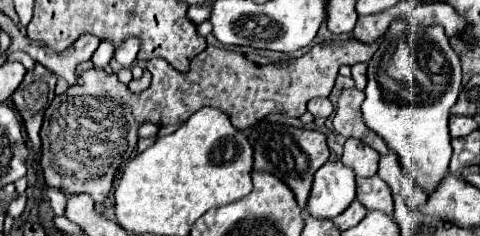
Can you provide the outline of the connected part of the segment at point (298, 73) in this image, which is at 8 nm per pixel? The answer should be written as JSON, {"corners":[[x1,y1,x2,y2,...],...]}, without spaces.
{"corners":[[355,39,329,41,315,45,299,59,265,67,253,65,237,51,207,47,191,61,189,73,179,73,165,59,157,57,147,61,147,71,153,75,153,81,141,93,131,93,115,73,89,69,81,73,79,83,57,95,45,109,41,127,41,167,45,183,63,189,67,195,87,193,95,203,103,203,111,193,117,169,135,151,137,129,143,121,181,125,201,107,215,107,231,119,235,129,245,131,269,113,301,117,313,97,329,97,341,65,369,61,377,45,379,39,371,45,363,45]]}

